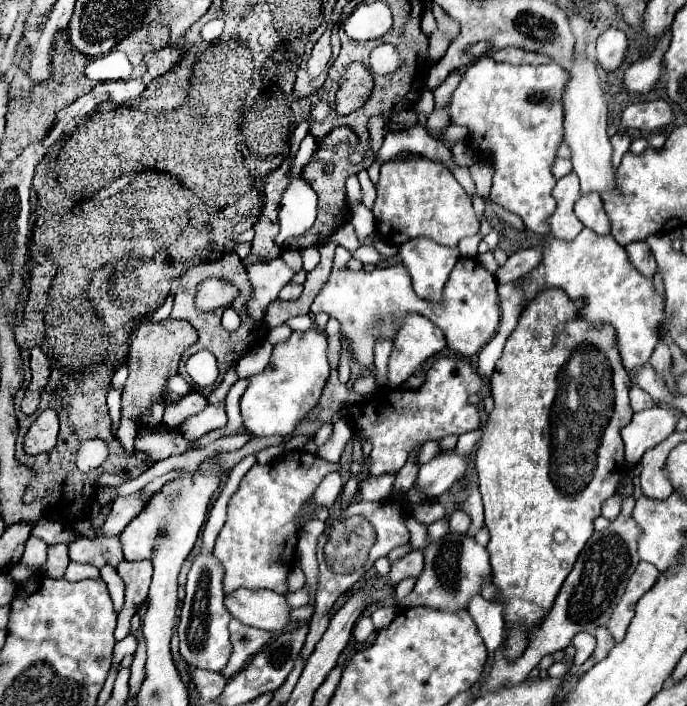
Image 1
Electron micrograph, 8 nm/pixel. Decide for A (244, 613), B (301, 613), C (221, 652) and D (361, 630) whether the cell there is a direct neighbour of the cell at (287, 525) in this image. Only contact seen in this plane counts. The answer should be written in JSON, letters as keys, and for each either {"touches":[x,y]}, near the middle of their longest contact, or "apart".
{"A":{"touches":[257,588]},"B":"apart","C":{"touches":[223,570]},"D":"apart"}

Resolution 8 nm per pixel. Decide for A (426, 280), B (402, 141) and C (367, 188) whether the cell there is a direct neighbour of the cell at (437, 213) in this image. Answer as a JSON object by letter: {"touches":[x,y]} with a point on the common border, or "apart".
{"A":{"touches":[429,238]},"B":{"touches":[431,159]},"C":{"touches":[375,197]}}

